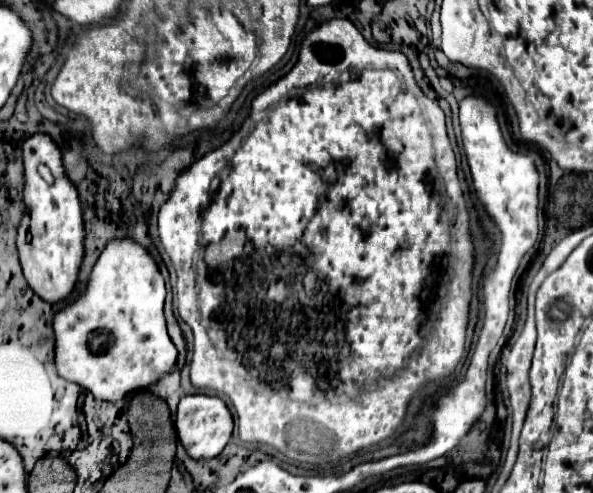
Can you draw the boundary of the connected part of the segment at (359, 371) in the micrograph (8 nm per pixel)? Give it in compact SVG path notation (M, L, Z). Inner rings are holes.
M331 18L331 20L325 20L325 22L321 22L321 24L319 24L319 26L315 26L315 28L313 28L313 30L311 30L311 32L309 32L309 34L307 34L307 36L305 36L305 38L303 38L303 42L301 42L301 52L299 52L299 62L297 62L297 64L295 64L295 68L293 68L293 70L291 70L291 72L289 72L289 74L285 74L285 76L283 76L283 78L279 78L279 80L277 80L277 82L275 82L275 84L271 84L271 86L269 86L269 88L267 88L267 90L265 90L265 92L261 92L261 94L257 94L257 96L256 96L256 97L255 97L255 98L254 98L254 99L253 99L253 101L252 101L252 106L251 106L251 110L250 110L250 114L249 114L249 116L248 116L248 118L247 118L247 119L246 119L246 120L245 120L245 122L244 122L244 123L243 123L243 125L242 125L242 126L241 126L241 128L240 128L240 129L239 129L239 130L238 130L238 131L236 131L236 132L235 132L235 133L234 133L234 134L233 134L233 135L232 135L232 137L231 137L231 138L230 138L230 139L229 139L229 141L227 141L227 142L226 142L226 143L225 143L225 144L224 144L224 145L223 145L223 146L221 146L221 148L217 148L217 150L211 150L211 152L207 152L207 154L205 154L205 156L203 156L203 158L199 158L199 160L197 160L197 162L193 162L193 164L191 164L191 166L189 166L189 168L185 168L185 170L181 170L181 172L179 172L179 176L177 176L177 180L175 180L175 186L173 186L173 190L171 190L171 194L169 194L169 196L167 196L167 200L165 200L165 202L163 202L163 204L161 204L161 210L159 210L159 236L161 236L161 242L163 242L163 246L165 246L165 250L167 250L167 254L169 254L169 258L171 258L171 260L173 260L173 266L175 266L175 272L177 272L177 300L179 300L179 316L181 316L181 318L183 318L183 320L185 320L185 324L189 324L189 326L191 326L191 330L193 330L193 334L195 334L195 348L193 348L193 360L191 360L191 384L193 384L193 386L195 386L195 388L197 388L197 390L213 390L213 392L219 392L219 394L223 394L223 396L227 396L227 398L231 398L231 400L233 400L233 406L235 406L235 410L237 410L237 416L239 416L239 422L241 422L241 426L239 426L239 438L241 438L241 440L243 440L243 442L245 442L245 444L267 444L267 446L273 446L273 448L275 448L275 450L279 450L279 452L281 452L281 454L285 454L285 456L287 456L287 458L291 458L291 460L295 460L295 462L309 462L309 464L321 464L321 462L323 462L323 460L331 460L331 458L337 458L337 460L341 460L341 458L347 458L347 456L353 456L353 454L357 454L357 452L361 452L361 450L363 450L363 448L369 448L369 446L375 446L375 444L379 444L379 442L383 442L383 440L387 440L387 438L391 438L391 436L393 436L393 434L395 434L395 430L397 430L397 426L399 426L399 424L401 424L401 422L403 422L403 418L405 418L405 414L407 414L407 404L409 404L409 402L411 402L411 398L413 398L413 396L415 396L415 394L417 394L417 392L419 392L419 390L421 390L421 388L423 388L423 386L425 386L425 384L427 384L427 382L433 382L433 380L443 380L443 378L447 378L447 376L451 376L451 374L453 374L453 370L455 370L455 366L457 366L457 365L458 365L458 363L459 363L459 362L460 362L460 361L461 361L461 359L462 359L462 358L463 358L463 356L464 356L464 353L465 353L465 343L466 343L466 338L467 338L467 326L469 326L469 306L471 306L471 278L473 278L473 266L475 266L475 256L473 256L473 240L471 240L471 230L470 230L470 228L469 228L469 214L468 214L468 210L467 210L467 207L466 207L466 202L465 202L465 198L463 198L463 190L461 190L461 186L459 186L459 178L458 178L458 173L457 173L457 174L453 174L453 172L449 172L449 170L447 170L447 172L445 172L445 178L443 178L443 174L441 174L441 172L439 172L439 168L437 168L437 158L435 158L435 146L433 146L433 128L437 128L437 126L441 126L441 124L445 124L445 132L447 132L447 129L446 129L446 120L445 120L445 114L444 114L444 112L443 112L443 110L442 110L442 109L441 109L441 108L440 108L440 106L439 106L439 105L438 105L438 103L436 103L436 102L435 102L435 101L433 101L433 100L431 100L431 99L429 99L429 98L428 98L428 97L427 97L427 96L426 96L426 95L425 95L425 94L423 94L423 92L421 92L421 90L419 90L419 86L417 86L417 82L415 82L415 78L413 78L413 72L411 72L411 66L409 66L409 60L407 60L407 58L405 58L405 56L403 56L403 52L399 52L399 50L386 50L386 49L383 49L383 48L379 48L379 47L377 47L377 46L375 46L375 45L374 45L374 44L369 44L369 42L367 42L367 40L365 40L365 38L363 38L363 36L361 36L361 32L359 32L359 30L357 30L357 28L355 28L355 24L353 24L353 22L351 22L351 20L347 20L347 18ZM345 68L363 68L363 70L359 70L359 72L345 72Z

